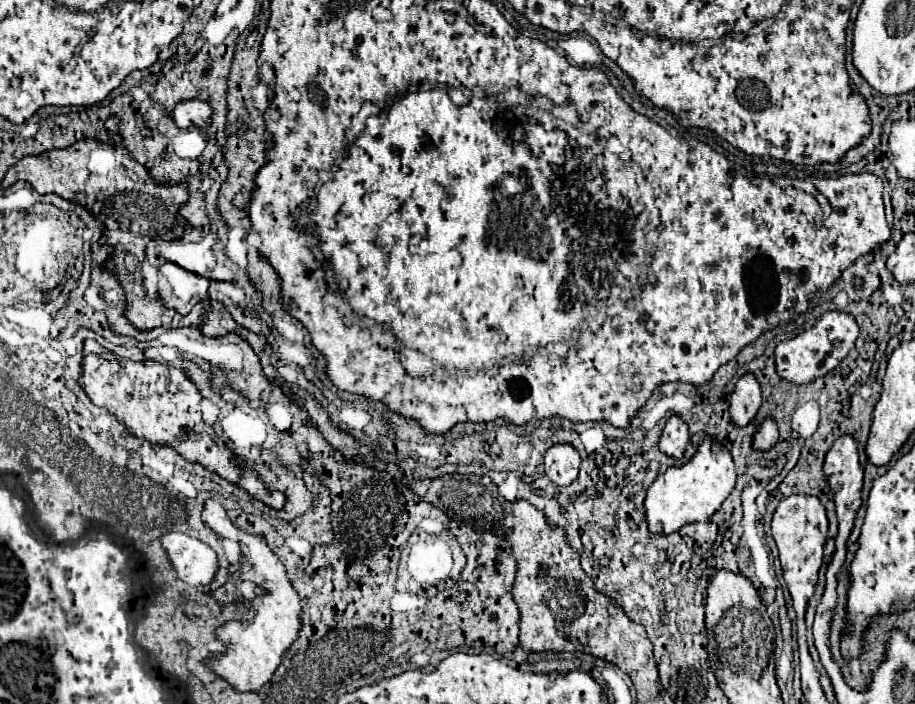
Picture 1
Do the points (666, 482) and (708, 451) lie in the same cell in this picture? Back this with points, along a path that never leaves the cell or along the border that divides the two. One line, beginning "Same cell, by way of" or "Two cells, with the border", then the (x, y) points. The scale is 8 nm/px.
Same cell, by way of (689, 475)

